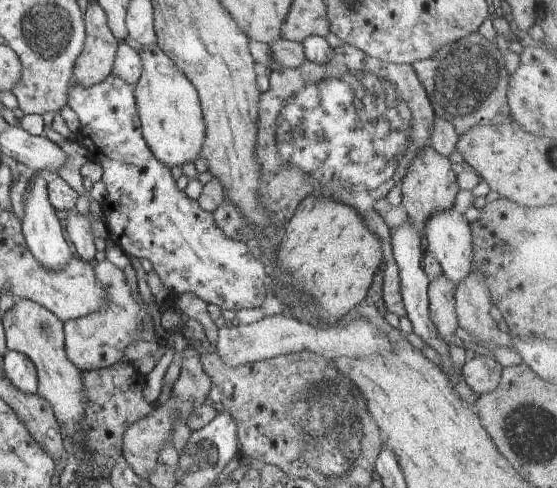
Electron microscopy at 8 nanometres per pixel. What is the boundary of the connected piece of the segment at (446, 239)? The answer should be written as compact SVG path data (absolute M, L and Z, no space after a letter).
M453 205L444 210L435 210L425 222L423 233L424 251L439 262L442 274L455 285L469 279L472 261L471 230L467 218Z

